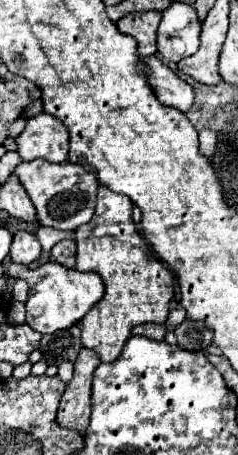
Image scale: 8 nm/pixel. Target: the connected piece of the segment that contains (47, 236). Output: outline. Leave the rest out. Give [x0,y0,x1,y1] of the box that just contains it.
[29,226,73,270]

